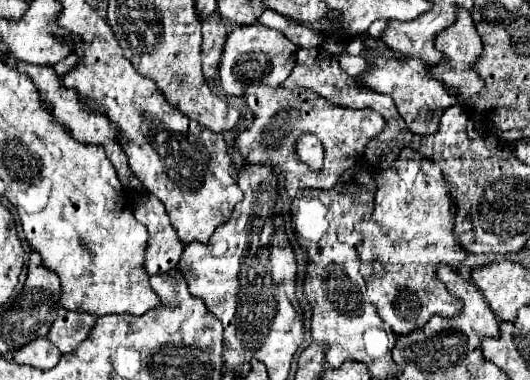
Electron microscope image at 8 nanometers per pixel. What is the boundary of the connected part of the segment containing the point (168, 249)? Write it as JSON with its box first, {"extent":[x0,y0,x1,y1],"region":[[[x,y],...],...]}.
{"extent":[135,192,183,274],"region":[[[147,192],[139,194],[135,200],[135,218],[141,224],[145,224],[149,232],[149,242],[145,252],[147,274],[153,274],[153,272],[161,274],[175,268],[183,252],[183,244],[179,242],[175,230],[171,228],[171,222],[163,204]]]}

